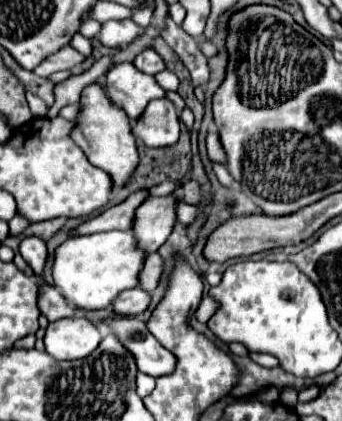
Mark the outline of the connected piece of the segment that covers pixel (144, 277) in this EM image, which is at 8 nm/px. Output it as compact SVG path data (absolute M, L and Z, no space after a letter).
M153 252L147 256L145 260L145 266L141 270L141 288L147 290L147 292L153 292L157 286L159 286L159 280L161 280L161 274L163 274L163 258Z

